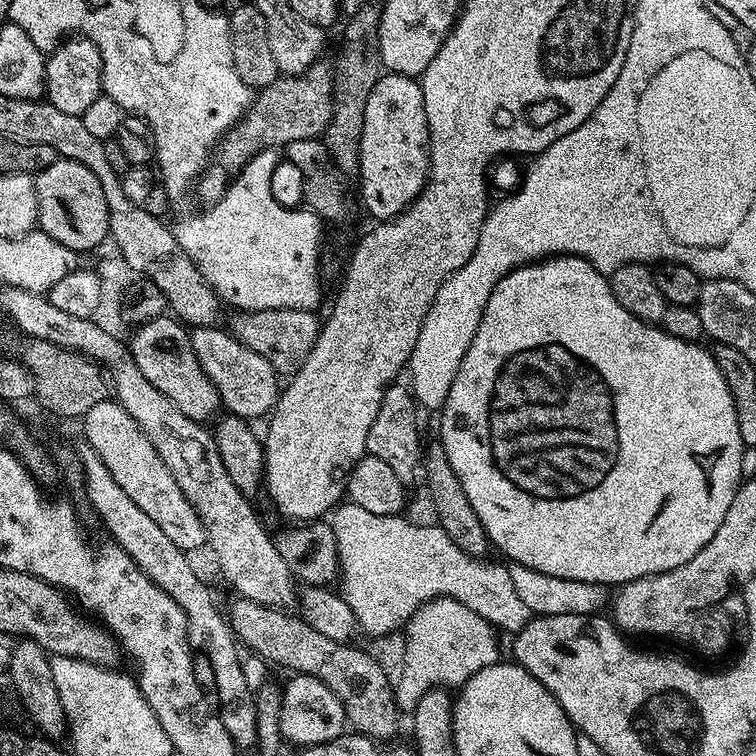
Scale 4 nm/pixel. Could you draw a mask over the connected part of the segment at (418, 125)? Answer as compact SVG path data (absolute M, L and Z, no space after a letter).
M395 74L381 75L380 80L370 90L370 98L366 98L366 118L362 126L362 142L360 143L360 192L358 188L358 200L364 203L364 208L373 217L373 221L391 220L392 217L400 213L403 208L409 208L416 201L416 196L424 188L424 183L428 181L428 123L426 122L426 106L422 102L422 90L419 83L411 76L397 76Z

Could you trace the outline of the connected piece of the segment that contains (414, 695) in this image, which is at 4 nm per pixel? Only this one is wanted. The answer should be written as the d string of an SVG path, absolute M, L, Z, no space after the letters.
M439 596L437 600L426 602L408 619L402 635L404 665L400 668L398 692L409 702L419 700L431 688L447 686L459 690L471 676L478 674L478 670L502 660L500 644L496 641L497 629L489 620L470 610L470 606L453 600L451 596Z

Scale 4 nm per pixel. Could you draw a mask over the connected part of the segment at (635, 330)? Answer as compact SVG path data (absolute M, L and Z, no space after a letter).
M553 256L546 260L541 260L534 264L526 264L522 268L517 268L515 272L506 274L494 286L486 306L482 310L482 322L478 322L478 330L474 334L474 342L470 342L470 350L466 350L466 358L462 358L462 366L458 366L458 374L450 386L450 394L446 398L443 408L439 409L440 416L440 436L439 444L444 448L446 458L450 458L450 466L454 466L454 474L462 482L462 490L466 490L466 498L470 498L470 506L474 506L474 514L482 522L491 547L500 552L508 552L507 559L514 563L521 563L522 566L538 570L543 574L553 575L555 578L577 580L584 583L596 583L603 586L619 586L629 584L631 580L641 580L643 576L653 576L659 572L669 572L682 562L690 562L710 538L718 531L718 526L722 526L722 518L726 518L726 510L730 510L730 502L734 502L734 494L740 488L744 472L744 452L746 446L742 442L742 434L738 434L738 414L734 410L734 398L730 394L730 386L726 386L726 378L722 378L722 370L718 370L718 362L714 362L711 351L707 347L703 348L703 343L674 338L663 327L644 324L630 310L626 310L614 298L612 285L609 277L605 273L598 271L590 262L586 262L581 256Z

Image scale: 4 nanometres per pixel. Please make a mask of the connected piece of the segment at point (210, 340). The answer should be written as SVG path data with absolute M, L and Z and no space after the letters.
M220 326L192 328L191 339L194 354L200 363L206 378L217 388L220 403L233 416L256 422L256 419L267 417L276 407L276 400L282 391L278 373L272 369L270 362L262 354L254 354L250 346L242 346L232 337L231 331L220 329Z

